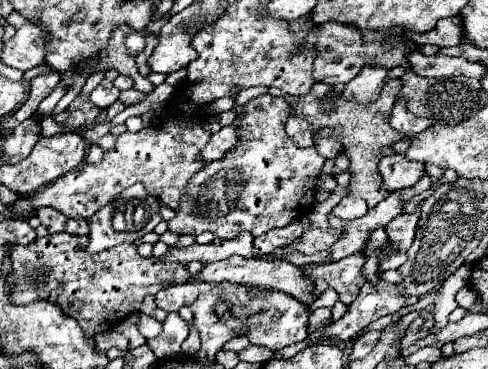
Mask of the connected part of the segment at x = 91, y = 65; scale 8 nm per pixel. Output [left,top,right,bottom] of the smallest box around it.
[61,25,155,93]

